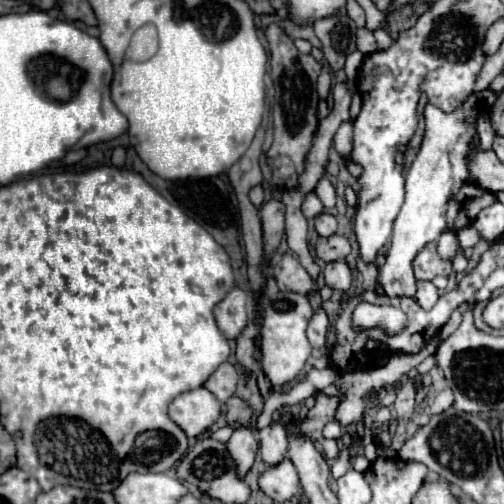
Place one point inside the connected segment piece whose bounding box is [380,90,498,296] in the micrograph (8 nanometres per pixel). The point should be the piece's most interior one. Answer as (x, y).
(442, 167)

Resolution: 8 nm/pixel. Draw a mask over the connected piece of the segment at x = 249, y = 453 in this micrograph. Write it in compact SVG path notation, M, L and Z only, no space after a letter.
M248 426L236 428L230 436L230 440L226 442L226 446L238 466L238 474L244 476L250 470L250 466L254 464L256 452L258 452L258 440L256 440L252 428L248 428Z

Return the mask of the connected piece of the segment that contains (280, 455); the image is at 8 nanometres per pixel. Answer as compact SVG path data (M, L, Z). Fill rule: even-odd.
M274 422L268 428L260 430L258 438L260 438L260 456L266 466L276 466L280 464L280 460L286 458L288 438L280 422Z

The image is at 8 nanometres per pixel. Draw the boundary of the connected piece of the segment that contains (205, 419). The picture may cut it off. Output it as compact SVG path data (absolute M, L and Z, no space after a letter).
M196 388L174 398L168 412L170 418L194 438L204 434L222 416L222 402L206 388Z

